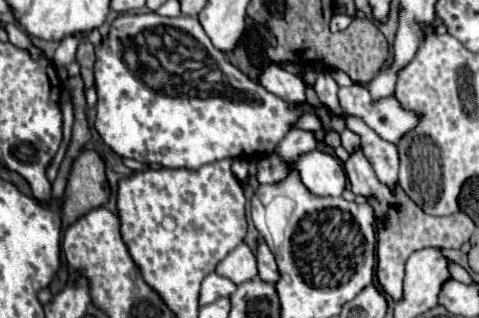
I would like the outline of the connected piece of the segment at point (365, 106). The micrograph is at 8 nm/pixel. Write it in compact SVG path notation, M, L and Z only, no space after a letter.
M359 83L339 89L341 115L333 115L331 109L325 107L325 105L321 105L321 107L329 113L329 117L331 117L331 127L333 127L337 133L341 133L341 131L347 127L347 119L349 119L349 117L359 117L359 119L363 119L381 139L385 139L385 141L389 141L389 143L393 143L393 145L397 145L397 143L399 143L409 131L413 131L413 129L419 125L419 121L421 121L421 115L419 115L419 113L405 109L395 97L383 97L383 99L377 99L377 101L371 99L367 87L365 87L365 85L359 85Z

